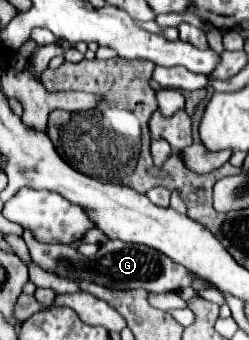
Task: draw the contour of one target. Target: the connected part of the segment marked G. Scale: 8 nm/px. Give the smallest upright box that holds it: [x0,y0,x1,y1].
[23,229,191,293]

